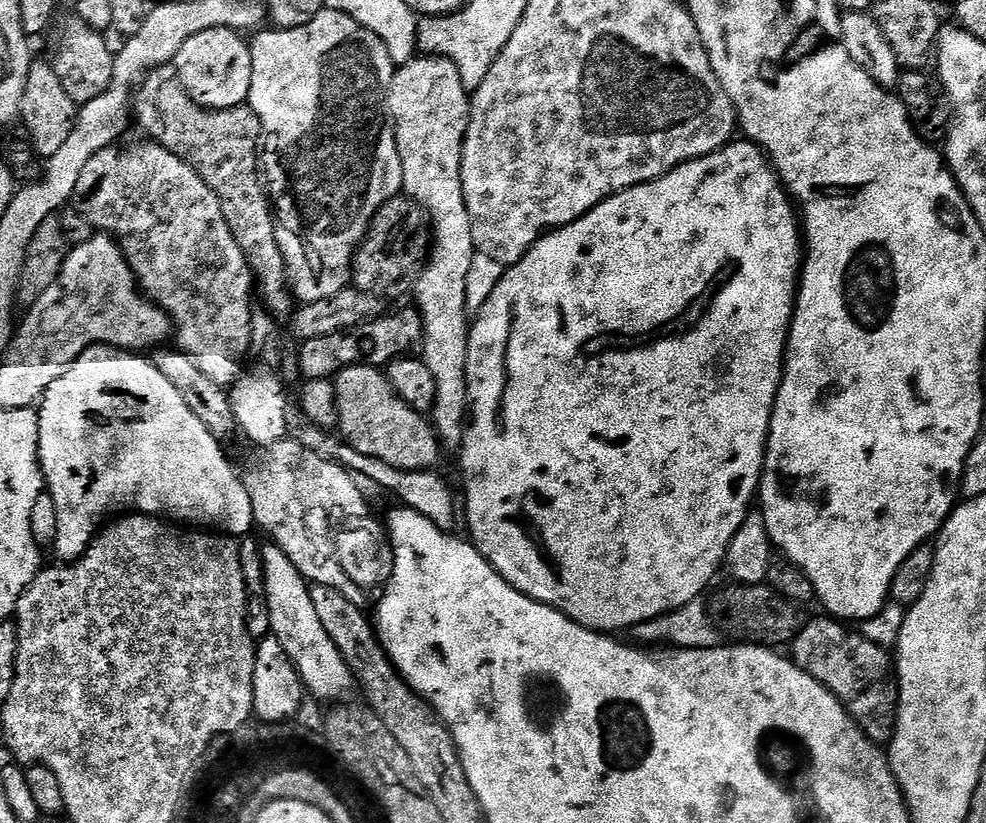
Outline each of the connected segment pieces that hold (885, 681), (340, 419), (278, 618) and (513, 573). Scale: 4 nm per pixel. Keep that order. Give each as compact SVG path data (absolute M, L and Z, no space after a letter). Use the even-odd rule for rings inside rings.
M820 614L817 620L812 620L809 624L807 621L801 627L790 645L790 656L802 671L810 674L810 678L814 678L822 686L826 686L826 690L830 690L830 694L834 694L834 698L842 702L844 709L852 716L853 722L864 731L864 735L873 744L887 746L891 744L892 736L896 732L896 709L900 707L900 689L894 675L894 660L889 649L870 642L870 638L863 636L860 631L852 629L851 632L848 628L851 627L847 623L827 614Z
M365 364L350 366L334 377L336 385L336 423L343 443L386 462L403 472L427 472L440 460L442 445L436 429L421 413L416 412L392 389L387 375L380 368Z
M275 546L265 547L261 554L261 562L264 564L263 597L267 601L269 618L272 623L271 635L275 636L278 642L282 642L282 646L286 650L290 662L296 667L296 673L304 681L304 687L311 695L313 692L320 700L343 701L340 699L343 696L350 695L352 688L354 692L352 672L346 666L346 662L342 658L338 646L334 646L334 642L330 642L330 634L326 634L326 630L322 627L318 614L314 614L314 602L308 593L310 587L309 581L305 580L303 574L296 569L294 562L290 562L290 558L281 548Z
M740 138L740 141L738 141L738 140L739 140L739 139L737 139L737 140L736 140L736 141L735 141L735 142L729 142L729 143L727 143L727 144L725 144L725 145L724 145L724 147L722 147L722 148L719 148L719 149L718 149L718 151L717 151L717 152L711 152L711 153L710 153L710 154L706 154L706 155L705 155L705 156L703 156L703 157L702 157L702 158L698 158L698 159L697 159L697 160L687 160L687 162L686 162L686 163L685 163L685 164L679 164L679 166L677 166L677 167L676 167L676 168L675 168L675 169L674 169L674 170L670 170L670 171L669 171L669 172L667 172L667 173L666 173L666 174L665 174L665 175L664 175L664 176L660 176L660 177L658 177L658 178L657 178L657 180L651 180L651 181L650 181L650 182L646 182L646 183L645 183L645 184L639 184L639 185L638 185L638 186L634 186L634 187L633 187L633 188L627 188L627 189L626 189L626 190L622 190L622 191L621 191L621 192L615 192L615 193L614 193L614 194L613 194L613 195L612 195L612 196L607 196L607 198L605 198L605 200L604 200L604 201L603 201L603 202L602 202L602 203L600 203L600 205L598 205L598 207L596 207L596 208L591 208L591 209L590 209L590 211L588 211L588 212L585 212L585 213L584 213L584 215L582 215L582 216L579 216L579 217L578 217L578 218L577 218L577 219L576 219L576 221L575 221L575 222L574 222L574 223L573 223L573 224L568 224L568 225L566 225L566 227L564 227L564 228L557 228L557 229L555 229L555 230L553 230L553 231L551 231L551 232L549 232L549 233L547 233L547 234L545 234L545 235L543 235L543 236L541 236L541 238L540 238L540 241L538 241L538 243L536 243L536 244L535 244L535 245L534 245L534 246L533 246L533 247L532 247L532 249L530 249L530 250L529 250L529 251L528 251L528 253L527 253L527 254L526 254L526 255L525 255L525 256L523 256L523 258L521 258L521 259L520 259L520 260L519 260L519 261L518 261L518 263L517 263L517 264L513 264L513 265L511 265L511 267L509 267L509 268L508 268L508 269L507 269L507 271L505 271L505 274L504 274L504 276L503 276L503 278L502 278L502 279L501 279L501 281L500 281L500 282L498 282L498 286L495 286L495 287L494 287L494 292L493 292L493 294L492 294L492 295L491 295L491 296L490 296L490 298L489 298L489 300L488 300L488 301L487 301L487 302L486 302L486 304L485 304L485 305L484 305L484 306L482 306L482 308L481 308L481 309L480 309L480 311L479 311L479 313L478 313L478 315L477 315L477 316L476 316L476 317L475 317L475 319L473 319L473 320L472 320L472 321L471 321L471 324L470 324L470 327L469 327L469 330L468 330L468 353L467 353L467 354L466 354L466 378L467 378L467 379L468 379L468 407L469 407L469 409L470 409L470 419L469 419L469 420L468 420L468 421L467 421L467 424L466 424L466 431L465 431L465 433L464 433L464 443L463 443L463 445L462 445L462 453L463 453L463 452L464 452L464 500L463 500L463 496L462 496L462 512L463 512L463 515L464 515L464 512L465 512L465 514L466 514L466 515L468 515L468 532L469 532L469 534L468 534L468 533L467 533L467 535L468 535L468 536L469 536L469 537L470 537L470 540L471 540L471 543L473 543L473 544L475 544L475 546L476 546L476 548L477 548L477 549L478 549L478 550L479 550L479 551L480 551L480 552L481 552L481 554L482 554L482 555L484 555L484 557L486 557L486 559L487 559L487 560L488 560L488 561L489 561L489 562L490 562L490 566L494 566L494 570L495 570L495 571L496 571L496 572L497 572L497 573L498 573L498 574L502 574L502 578L506 578L506 582L510 582L510 586L514 586L514 590L518 590L518 591L519 591L519 592L521 592L521 593L522 593L522 594L526 594L526 595L527 595L527 596L529 596L529 597L530 597L530 598L534 598L534 599L535 599L535 600L537 600L537 601L538 601L538 602L542 602L542 603L543 603L543 604L549 604L549 606L551 606L551 607L552 607L552 608L557 608L557 609L558 609L558 611L559 611L559 612L561 612L561 613L562 613L562 614L566 614L566 615L567 615L567 616L569 616L569 618L571 618L571 620L572 620L572 621L574 621L574 622L575 622L575 623L576 623L576 624L581 624L581 626L582 626L582 627L583 627L583 628L589 628L589 629L590 629L590 630L594 630L594 631L595 631L595 632L603 632L603 633L605 633L605 634L620 634L620 631L622 631L622 630L623 630L623 628L624 628L624 631L625 631L625 630L630 630L630 629L632 629L632 628L633 628L633 626L635 626L635 625L636 625L636 624L641 624L641 623L642 623L642 622L646 622L646 621L647 621L647 620L649 620L649 619L650 619L650 618L658 618L658 617L659 617L659 616L666 616L666 615L668 615L668 613L669 613L669 612L673 612L673 611L674 611L674 610L678 610L678 609L679 609L679 608L681 608L681 607L682 607L682 606L686 606L686 605L687 605L687 604L689 604L689 603L690 603L690 602L694 602L694 601L695 601L695 600L700 600L700 599L701 599L701 597L703 597L703 595L702 595L702 594L703 594L703 592L704 592L704 591L706 591L706 590L707 590L707 588L708 588L708 583L710 583L710 582L711 582L711 580L712 580L712 579L714 579L714 578L715 578L715 576L716 576L716 571L718 571L718 570L719 570L719 572L720 572L720 571L721 571L721 568L722 568L722 565L723 565L723 564L724 564L724 563L725 563L725 552L726 552L726 551L727 551L727 549L728 549L728 547L729 547L729 546L730 546L730 544L731 544L731 540L732 540L732 539L733 539L733 538L734 538L734 537L735 537L735 535L736 535L736 534L738 534L738 532L739 532L739 528L740 528L740 527L741 527L741 526L743 526L743 522L744 522L744 520L745 520L745 519L747 519L747 517L748 517L748 516L749 516L749 513L750 513L750 509L751 509L751 508L752 508L752 507L753 507L753 504L754 504L754 501L755 501L755 500L756 500L756 499L757 499L757 496L758 496L758 493L759 493L759 491L760 491L760 475L761 475L761 474L762 474L762 473L764 473L764 454L765 454L765 452L767 452L767 451L768 451L768 431L769 431L769 430L770 430L770 426L771 426L771 425L772 425L772 411L773 411L773 410L774 410L774 402L775 402L775 401L776 401L776 395L777 395L777 394L778 394L778 390L779 390L779 389L780 389L780 379L782 379L782 377L783 377L783 376L784 376L784 357L785 357L785 355L786 355L786 353L787 353L787 351L788 351L788 332L789 332L789 331L790 331L790 330L791 330L791 329L792 329L792 312L793 312L793 311L794 311L794 309L796 309L796 290L797 290L797 287L798 287L798 281L799 281L799 279L800 279L800 269L801 269L801 267L802 267L802 228L801 228L801 225L800 225L800 224L799 224L799 223L798 223L798 212L797 212L797 209L796 209L796 208L795 208L795 207L794 207L794 204L793 204L793 201L792 201L792 200L791 200L791 199L790 199L790 197L789 197L789 195L788 195L788 193L787 193L787 191L786 191L786 189L785 189L785 187L784 187L784 185L783 185L783 184L781 184L781 182L780 182L780 177L779 177L779 176L777 176L777 174L776 174L776 169L775 169L775 168L773 168L773 167L771 167L771 166L770 166L770 161L769 161L769 159L768 159L768 157L767 157L767 156L765 156L765 155L764 155L764 153L763 153L763 152L761 152L761 150L760 150L760 147L759 147L759 146L757 146L757 145L756 145L756 144L753 144L753 143L751 143L751 142L749 142L749 141L748 141L748 140L747 140L747 139L744 139L744 138Z

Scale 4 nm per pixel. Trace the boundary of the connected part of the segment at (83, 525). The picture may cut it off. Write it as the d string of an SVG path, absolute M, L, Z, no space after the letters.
M107 346L88 348L76 361L69 366L46 391L38 404L40 413L40 468L44 471L44 483L47 495L51 496L56 511L56 538L54 549L64 562L75 562L84 555L84 551L90 547L101 531L102 525L109 519L108 512L112 514L143 514L163 518L168 522L175 522L180 526L195 526L200 530L215 530L217 533L233 538L244 538L252 532L254 521L252 519L252 507L250 506L250 494L246 494L246 486L239 471L232 469L230 461L224 457L221 441L213 438L210 430L198 422L194 410L182 402L182 394L162 378L162 374L152 363L151 359L144 360L140 354L133 354L128 350L117 350Z

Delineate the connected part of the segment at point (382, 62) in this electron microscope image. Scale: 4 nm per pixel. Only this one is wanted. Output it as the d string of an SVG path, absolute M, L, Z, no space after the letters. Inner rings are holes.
M325 7L324 11L318 14L318 18L314 18L314 22L310 22L306 26L298 26L294 30L264 31L257 31L250 40L252 77L250 78L250 94L246 104L247 107L254 110L254 114L260 120L263 151L266 150L270 159L284 162L285 166L288 167L288 176L292 179L292 192L296 195L296 204L300 207L301 214L305 216L300 221L283 221L281 219L277 223L276 240L279 242L284 263L288 268L289 283L293 295L304 304L324 301L345 290L351 283L352 260L361 240L368 233L369 226L372 225L372 219L376 217L378 210L387 200L393 200L396 196L401 195L404 187L402 158L398 154L396 135L386 111L388 86L392 83L394 65L382 38L378 38L378 34L374 34L366 26L362 26L344 12L330 7Z

